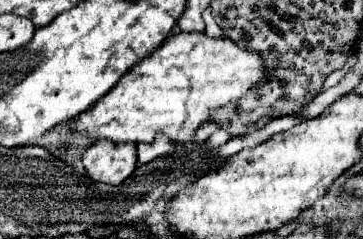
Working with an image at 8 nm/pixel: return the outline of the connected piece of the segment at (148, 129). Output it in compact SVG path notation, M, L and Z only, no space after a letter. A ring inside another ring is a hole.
M180 32L170 36L158 54L138 62L110 94L82 112L74 122L74 130L92 140L106 138L138 144L152 142L156 134L166 134L174 144L184 144L192 140L212 110L236 102L270 74L274 74L274 66L266 66L260 52L240 48L230 38L210 38L206 32ZM194 98L198 98L196 108Z

